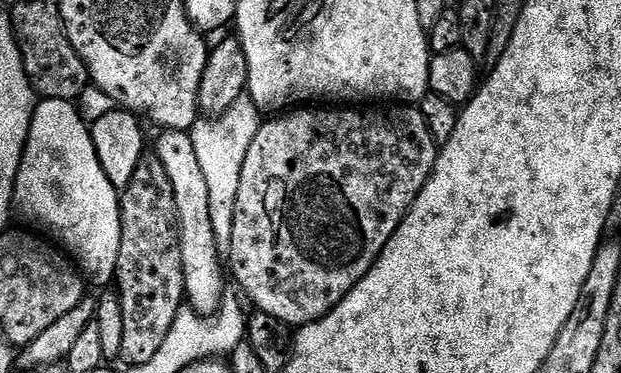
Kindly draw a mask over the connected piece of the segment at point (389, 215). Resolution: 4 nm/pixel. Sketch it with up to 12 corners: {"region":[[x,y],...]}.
{"region":[[416,105],[288,109],[242,165],[232,259],[330,314],[432,175]]}

